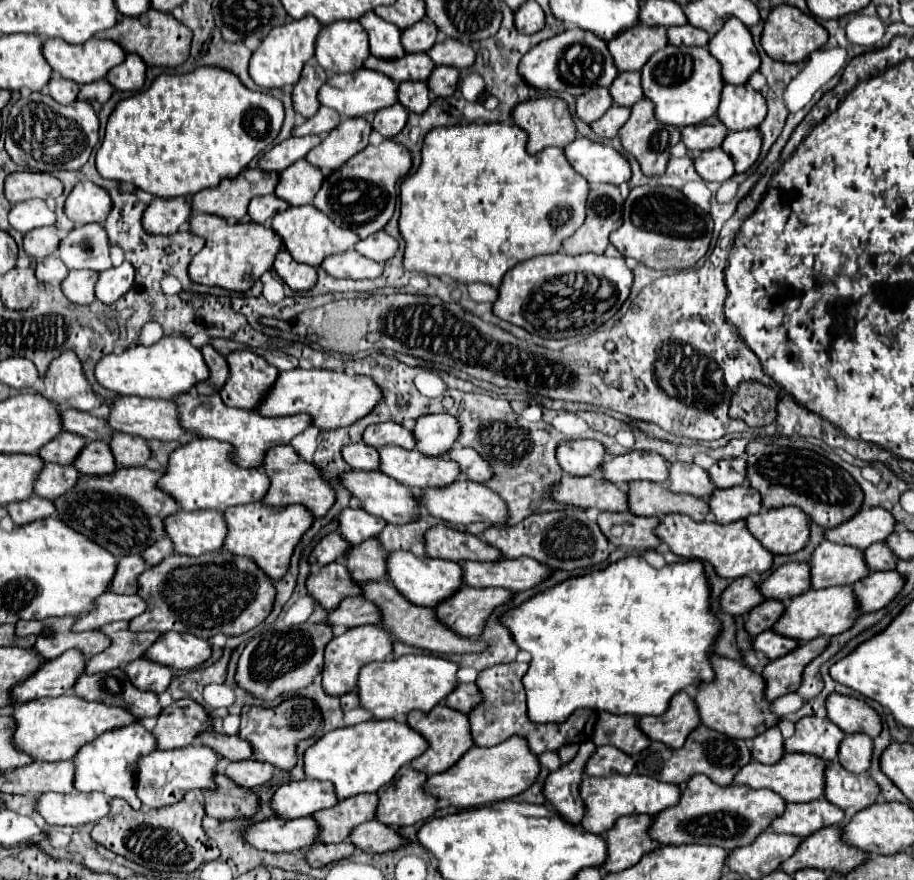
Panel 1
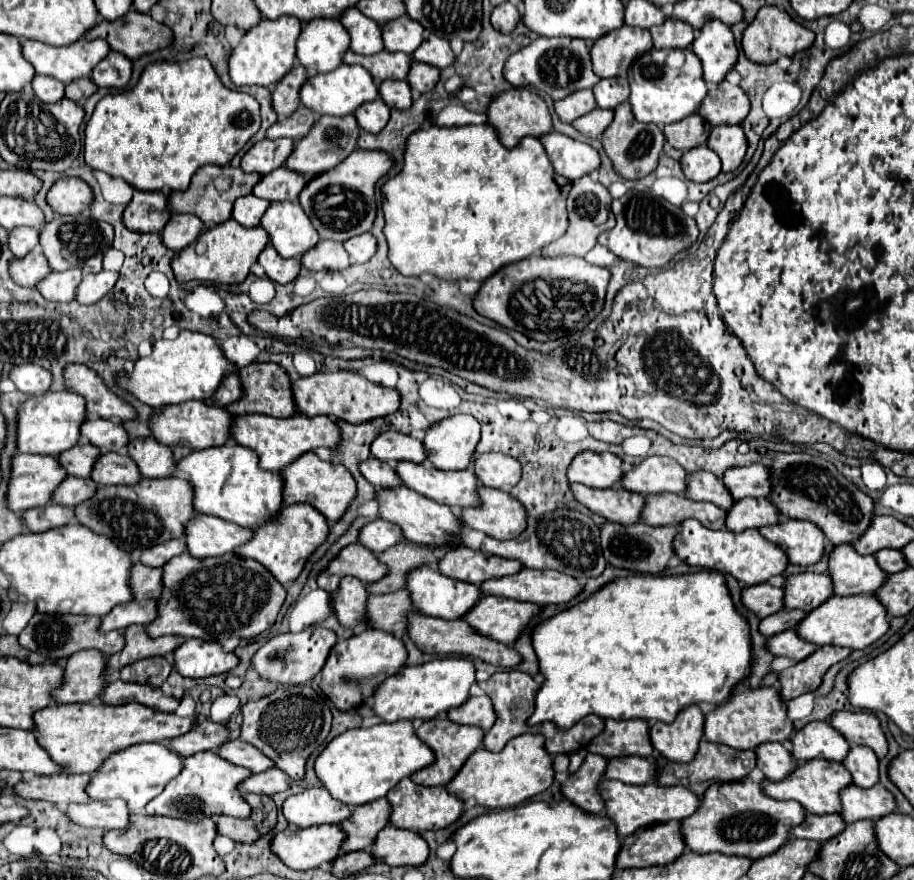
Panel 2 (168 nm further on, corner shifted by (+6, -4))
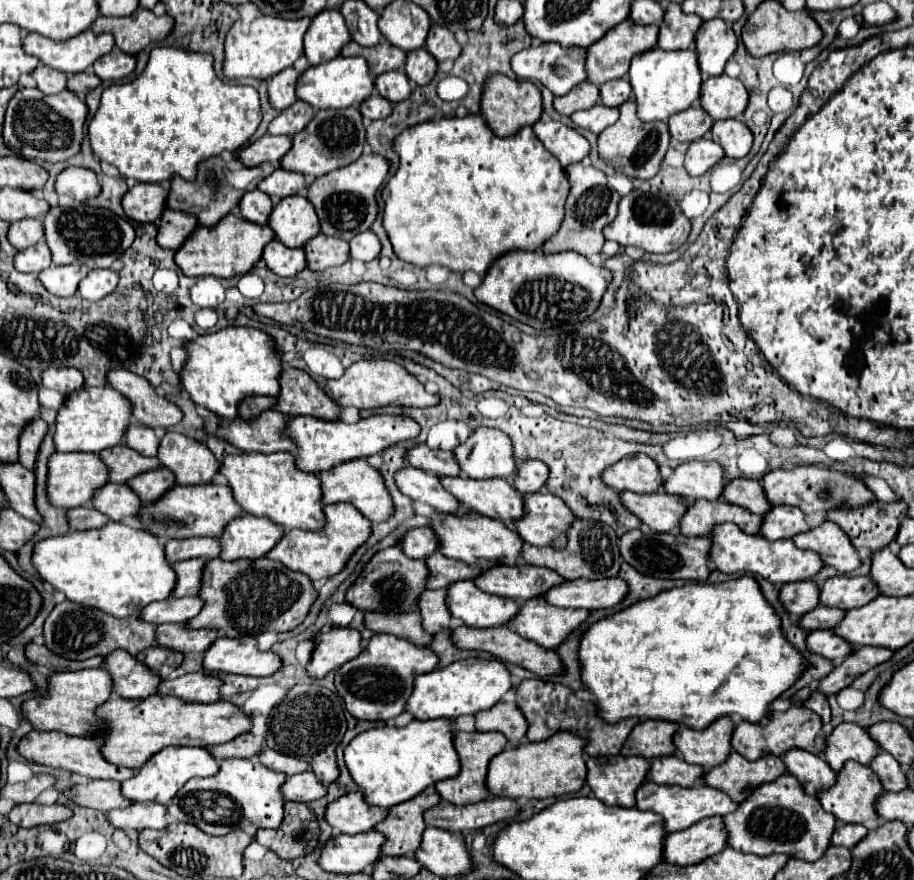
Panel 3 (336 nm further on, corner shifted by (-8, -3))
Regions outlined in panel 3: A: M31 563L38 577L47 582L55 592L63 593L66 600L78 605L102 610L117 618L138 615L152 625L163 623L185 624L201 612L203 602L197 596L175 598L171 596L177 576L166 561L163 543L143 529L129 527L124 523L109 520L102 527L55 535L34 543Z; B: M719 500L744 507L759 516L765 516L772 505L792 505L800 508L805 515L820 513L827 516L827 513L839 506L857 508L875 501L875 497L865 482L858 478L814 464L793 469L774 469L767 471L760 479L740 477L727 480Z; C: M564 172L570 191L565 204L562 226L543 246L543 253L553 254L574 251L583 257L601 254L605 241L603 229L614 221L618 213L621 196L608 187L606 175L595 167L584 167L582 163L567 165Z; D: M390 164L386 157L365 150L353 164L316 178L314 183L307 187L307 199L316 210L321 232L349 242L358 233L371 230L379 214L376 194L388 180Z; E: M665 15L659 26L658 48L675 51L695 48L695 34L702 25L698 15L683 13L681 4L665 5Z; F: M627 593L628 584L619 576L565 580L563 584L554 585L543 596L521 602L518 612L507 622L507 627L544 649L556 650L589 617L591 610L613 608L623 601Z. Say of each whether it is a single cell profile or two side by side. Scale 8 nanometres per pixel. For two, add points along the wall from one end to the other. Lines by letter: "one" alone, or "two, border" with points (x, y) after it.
A: two, border (170, 596), (168, 595), (164, 599), (149, 602), (138, 614)
B: two, border (760, 479), (763, 493), (772, 504)
C: one
D: one
E: one
F: two, border (544, 595), (543, 597), (554, 606), (586, 608), (590, 610)

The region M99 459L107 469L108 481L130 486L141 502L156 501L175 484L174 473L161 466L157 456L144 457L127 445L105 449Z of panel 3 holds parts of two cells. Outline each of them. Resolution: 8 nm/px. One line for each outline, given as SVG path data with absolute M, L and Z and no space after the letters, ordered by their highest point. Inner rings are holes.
M123 444L103 450L99 459L107 469L108 481L118 484L126 484L126 481L139 473L161 468L161 461L157 456L144 457Z
M161 466L161 468L131 477L131 480L126 481L125 485L133 489L134 494L139 497L141 502L152 502L159 499L174 484L174 473Z

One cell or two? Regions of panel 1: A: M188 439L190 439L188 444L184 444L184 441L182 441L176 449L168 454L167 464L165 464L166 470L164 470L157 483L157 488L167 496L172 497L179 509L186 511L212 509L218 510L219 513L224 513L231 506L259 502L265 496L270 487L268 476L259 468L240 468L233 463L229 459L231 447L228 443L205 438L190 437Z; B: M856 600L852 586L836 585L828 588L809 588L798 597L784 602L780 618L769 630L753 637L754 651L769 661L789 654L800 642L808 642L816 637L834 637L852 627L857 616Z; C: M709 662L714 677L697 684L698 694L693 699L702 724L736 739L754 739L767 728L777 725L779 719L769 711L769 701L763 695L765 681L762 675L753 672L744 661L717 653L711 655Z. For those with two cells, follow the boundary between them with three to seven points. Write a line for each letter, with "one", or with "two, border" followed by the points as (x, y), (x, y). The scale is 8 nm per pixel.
A: one
B: two, border (770, 629), (785, 635), (800, 641)
C: one

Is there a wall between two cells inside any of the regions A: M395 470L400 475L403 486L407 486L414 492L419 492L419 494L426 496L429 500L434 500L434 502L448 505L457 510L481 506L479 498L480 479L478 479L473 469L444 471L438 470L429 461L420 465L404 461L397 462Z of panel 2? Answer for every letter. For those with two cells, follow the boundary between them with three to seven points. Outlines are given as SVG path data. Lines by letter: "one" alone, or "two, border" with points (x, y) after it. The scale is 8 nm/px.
A: one

